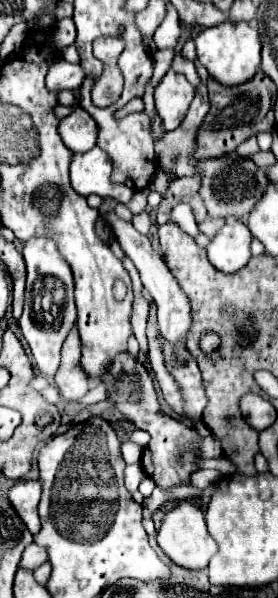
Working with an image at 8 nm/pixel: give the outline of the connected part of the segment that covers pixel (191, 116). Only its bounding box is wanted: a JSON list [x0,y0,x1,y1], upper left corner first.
[156,61,210,177]

